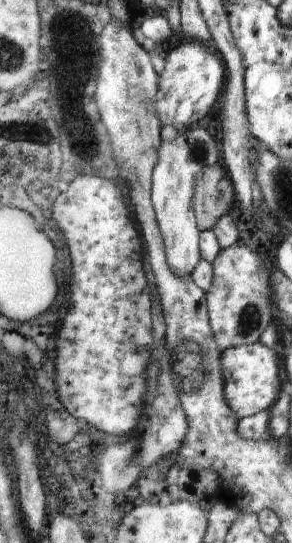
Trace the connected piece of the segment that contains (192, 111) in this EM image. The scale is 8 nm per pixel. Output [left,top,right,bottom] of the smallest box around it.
[153,40,227,132]

